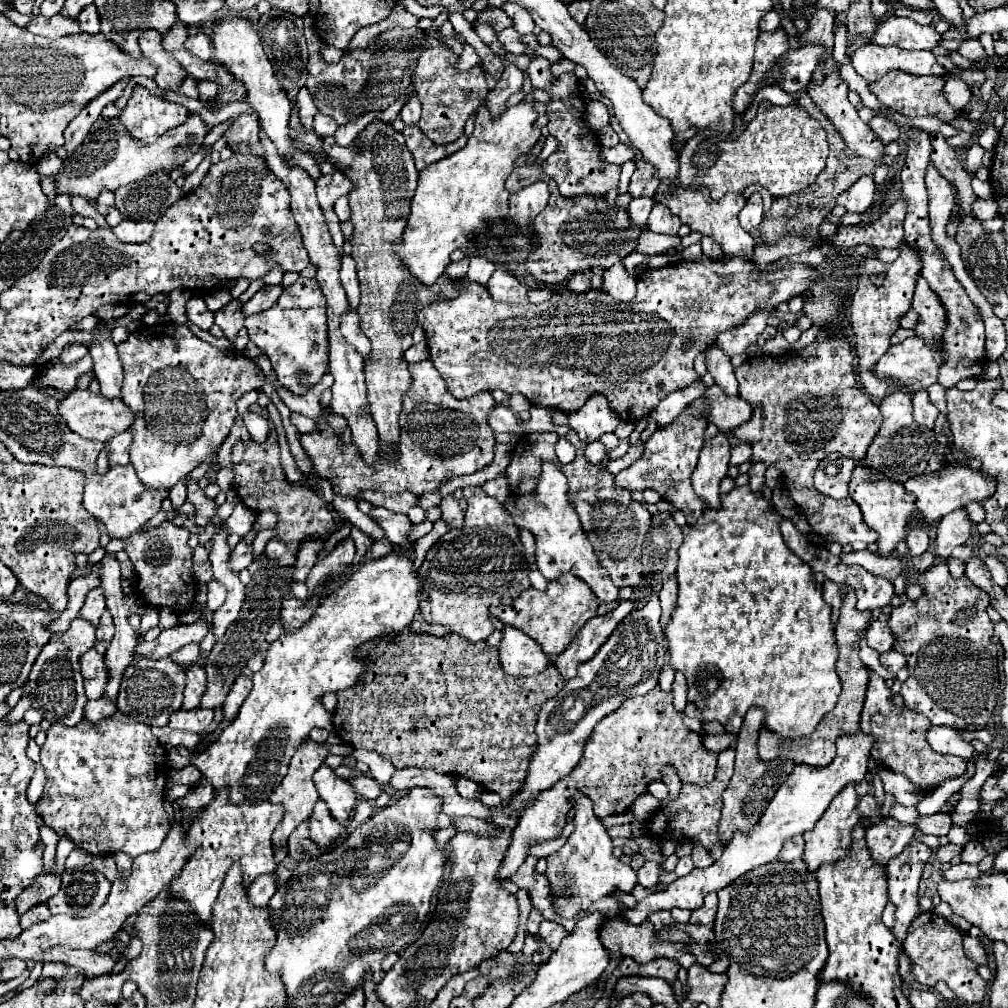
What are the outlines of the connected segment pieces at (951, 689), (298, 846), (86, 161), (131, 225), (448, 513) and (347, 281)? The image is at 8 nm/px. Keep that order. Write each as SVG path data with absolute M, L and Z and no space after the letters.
M937 563L921 573L917 583L925 587L927 593L917 601L903 601L899 607L893 607L889 617L889 627L897 635L893 649L907 657L909 679L901 687L905 707L923 713L933 725L945 725L957 731L979 731L989 723L999 695L999 649L991 643L993 621L987 615L991 599L987 591L975 587L967 577L953 579L945 563Z
M307 821L301 823L301 827L297 827L297 831L293 831L293 835L289 835L288 848L289 856L296 861L319 857L321 855L321 851L311 841L309 823Z
M191 113L183 125L179 125L179 127L167 131L163 137L159 137L153 145L145 145L139 139L133 139L129 135L129 131L125 131L125 125L119 119L99 117L97 123L99 123L99 127L95 127L91 131L91 135L89 135L91 139L85 141L69 161L63 161L63 171L59 175L55 175L57 193L81 195L89 201L95 201L103 187L107 187L109 191L115 191L117 187L143 179L153 171L179 169L179 167L183 167L183 163L187 159L193 157L193 153L199 151L205 135L209 133L209 127L195 113Z
M121 221L113 227L113 233L123 243L145 243L155 229L151 221Z
M453 495L443 497L441 503L439 503L439 509L441 509L441 519L443 519L451 529L463 527L465 511L461 511L461 505L459 505L459 501L457 501Z
M351 255L343 257L343 261L341 261L341 285L347 291L349 305L353 309L357 309L357 305L359 305L359 279L357 279L355 261Z

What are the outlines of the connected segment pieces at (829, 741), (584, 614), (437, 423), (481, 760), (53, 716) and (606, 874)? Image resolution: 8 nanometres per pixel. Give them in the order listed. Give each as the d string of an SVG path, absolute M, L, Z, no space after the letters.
M849 587L847 595L843 597L843 607L841 607L841 615L837 621L837 645L839 645L839 661L837 661L837 671L839 671L839 679L843 683L843 691L839 695L837 707L833 711L829 711L829 715L821 721L821 725L813 731L813 735L803 737L803 741L785 741L779 735L773 735L773 731L769 729L761 729L759 735L759 757L769 761L769 759L777 759L779 755L785 755L787 759L793 759L797 763L805 763L805 765L815 765L815 767L825 767L835 759L835 739L843 733L853 733L859 729L859 719L861 719L861 709L863 709L863 701L865 701L865 691L867 691L867 681L869 681L869 669L865 663L861 663L859 659L859 641L861 641L861 633L863 629L869 627L871 621L871 613L869 611L857 611L857 597L855 591Z
M565 573L561 579L551 581L549 589L543 593L531 587L531 589L523 591L521 597L517 597L507 607L491 607L491 615L497 617L499 621L503 621L505 625L511 625L511 627L523 631L525 635L529 635L531 639L535 639L549 657L557 657L591 617L605 615L615 607L617 607L617 601L601 603L581 579Z
M431 359L409 365L413 375L411 389L403 395L403 411L401 411L401 443L397 443L397 459L389 463L381 447L377 449L379 457L375 465L367 465L357 451L349 435L349 425L341 415L329 413L325 419L317 421L317 431L299 435L299 441L313 461L313 471L319 477L325 477L333 483L335 493L339 495L355 495L359 491L381 491L387 495L409 491L413 495L433 493L445 481L455 475L469 475L485 469L493 461L495 437L493 429L487 423L487 415L493 409L495 401L487 391L475 393L473 397L459 401L455 399Z
M406 626L389 641L381 641L379 645L375 643L375 647L371 643L369 649L365 649L365 653L369 657L367 673L357 681L355 687L337 693L339 703L333 713L333 727L345 745L351 745L353 749L373 749L379 755L383 755L385 759L389 759L397 769L401 769L401 767L429 769L431 767L431 769L443 771L445 775L451 775L451 777L473 779L475 783L481 783L481 787L485 791L493 791L501 799L509 799L509 795L515 793L515 789L521 785L521 779L525 779L525 767L529 767L529 751L533 751L533 747L537 747L537 733L535 733L537 711L541 709L541 705L547 699L553 699L565 687L555 665L549 665L543 673L533 675L533 677L511 677L511 675L505 675L505 671L501 671L497 649L489 647L485 641L469 643L467 639L461 639L455 633L447 635L447 637L435 637L435 635L427 635L427 633L415 633L415 631L411 631L410 626Z
M77 615L71 621L71 627L65 633L61 633L57 641L47 643L39 653L31 669L27 689L33 695L33 707L41 707L49 723L57 723L63 719L63 723L71 727L85 717L87 695L83 689L83 675L79 671L79 657L85 651L89 651L93 643L95 643L95 627L87 619L81 619L81 615Z
M577 793L573 797L573 809L577 809L575 831L557 853L547 857L545 873L549 887L553 889L553 909L565 919L577 917L581 911L587 911L593 901L615 895L617 891L631 893L637 885L637 875L631 865L613 855L613 843L603 823L599 823L599 817L593 813L591 801L585 795Z

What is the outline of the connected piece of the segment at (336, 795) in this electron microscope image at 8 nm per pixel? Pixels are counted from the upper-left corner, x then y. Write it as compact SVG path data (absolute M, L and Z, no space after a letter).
M321 765L313 773L313 783L315 783L321 799L331 809L333 819L337 819L339 823L345 823L353 815L353 809L357 805L357 793L355 793L353 785L341 777L337 777L335 771L327 765Z

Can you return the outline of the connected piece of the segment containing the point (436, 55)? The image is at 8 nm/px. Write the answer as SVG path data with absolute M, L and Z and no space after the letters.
M429 37L423 45L417 69L413 73L413 87L417 91L417 97L423 105L423 115L419 121L419 129L433 141L433 143L453 143L463 135L465 123L469 115L477 111L477 107L485 101L487 95L487 81L481 67L473 67L467 73L455 71L457 55L445 47L439 39Z

